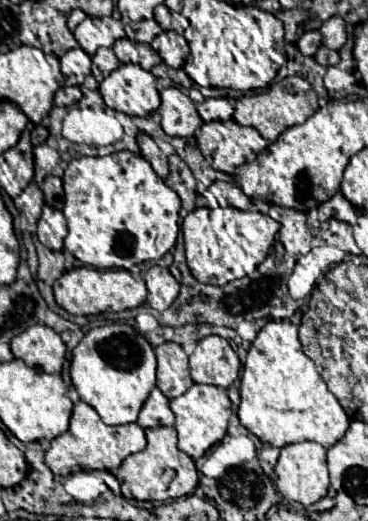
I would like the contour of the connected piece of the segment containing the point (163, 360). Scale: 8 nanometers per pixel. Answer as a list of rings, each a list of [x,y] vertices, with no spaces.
[[[166,342],[154,348],[158,358],[158,388],[166,398],[178,398],[188,388],[192,388],[194,380],[188,372],[188,356],[180,344]]]

